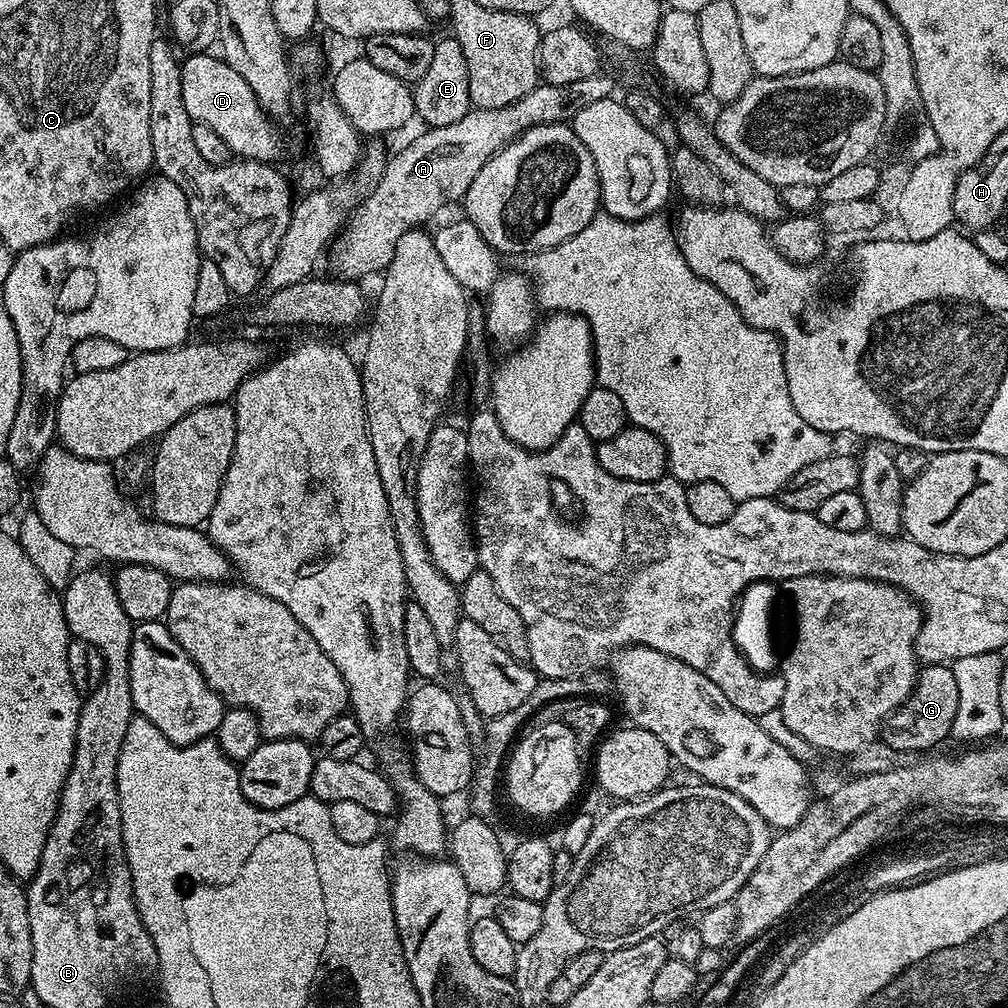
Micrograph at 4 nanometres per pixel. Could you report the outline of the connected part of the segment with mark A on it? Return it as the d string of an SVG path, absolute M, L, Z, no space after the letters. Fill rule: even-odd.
M605 74L582 78L578 82L566 82L566 86L537 83L530 94L510 102L501 108L473 107L458 122L450 126L438 126L424 130L401 152L391 153L385 163L384 173L377 184L371 185L368 197L360 204L360 209L352 216L352 221L343 225L342 231L332 240L332 268L337 277L353 282L359 276L383 273L394 258L394 246L398 238L412 228L427 225L427 220L435 212L443 210L447 204L463 201L466 190L478 170L490 162L498 150L510 141L516 140L526 130L543 124L568 124L585 106L602 102L613 95L616 84Z

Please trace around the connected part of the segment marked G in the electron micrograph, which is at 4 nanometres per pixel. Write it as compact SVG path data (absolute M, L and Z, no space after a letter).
M924 664L917 671L916 684L904 705L898 710L894 710L891 716L885 720L882 739L886 742L886 746L894 746L894 750L919 754L919 752L926 751L927 748L938 747L944 739L947 741L951 737L954 714L958 714L958 681L954 679L951 667L948 664Z

